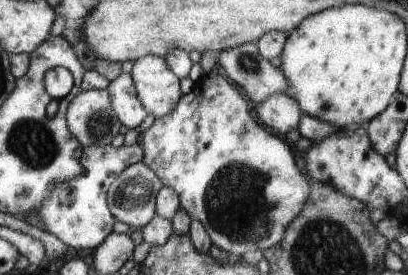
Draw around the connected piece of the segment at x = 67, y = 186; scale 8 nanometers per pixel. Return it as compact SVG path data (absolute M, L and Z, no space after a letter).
M138 143L120 148L111 145L84 147L83 158L80 160L83 171L77 177L57 184L37 210L43 223L42 230L77 250L100 247L112 234L113 224L117 222L109 211L108 192L125 168L143 159L144 148Z

